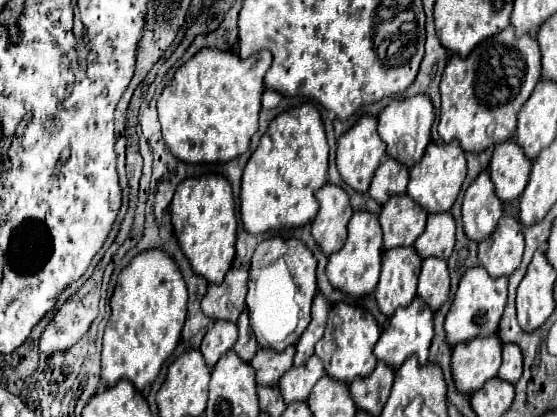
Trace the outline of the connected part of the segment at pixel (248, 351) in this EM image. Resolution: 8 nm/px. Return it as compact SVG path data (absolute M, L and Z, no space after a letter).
M246 310L238 318L238 340L234 344L234 350L244 362L250 362L258 350L258 342L252 336L252 330L248 326L248 312Z

